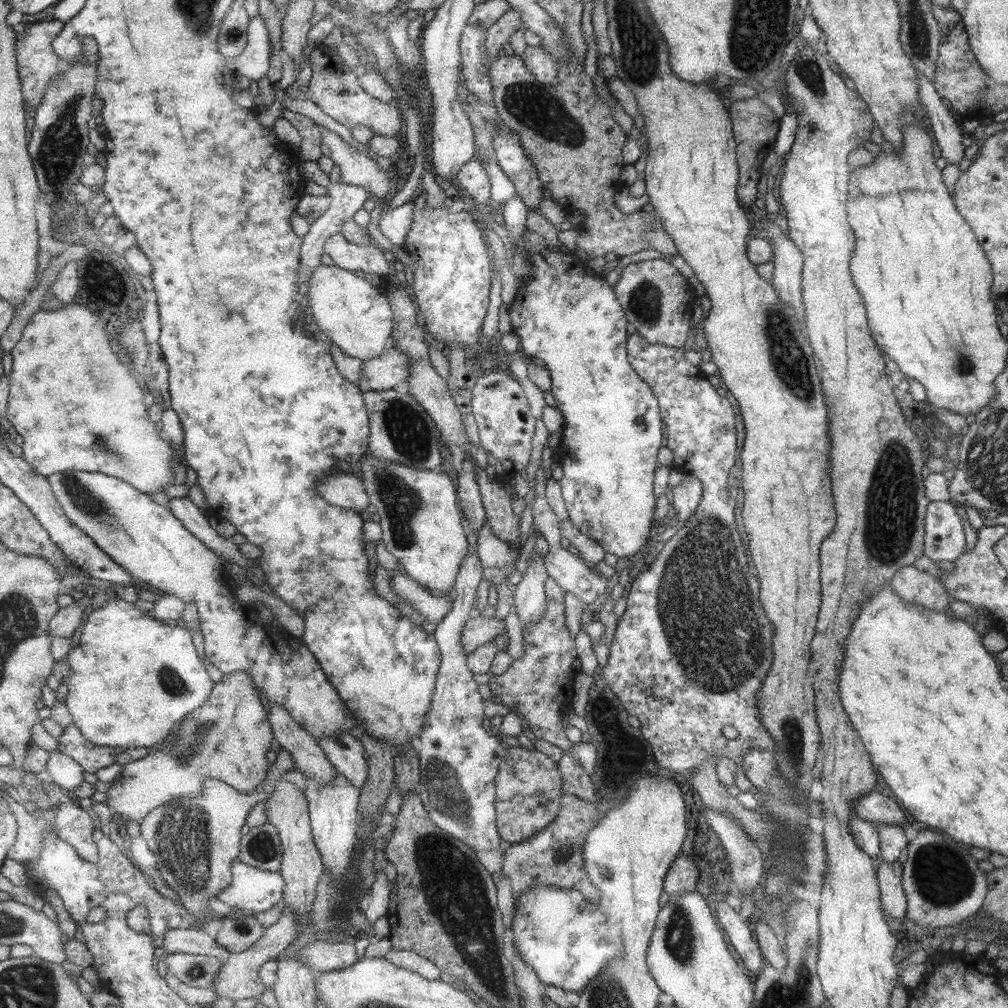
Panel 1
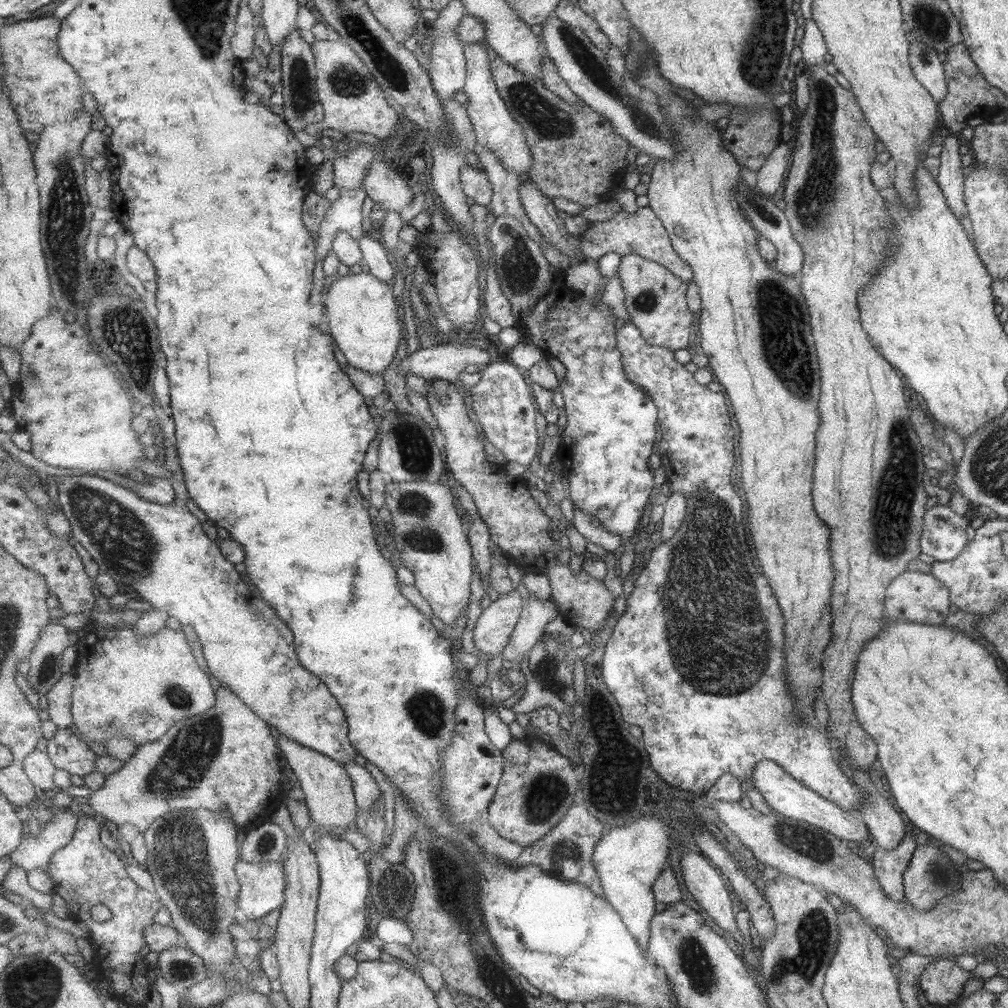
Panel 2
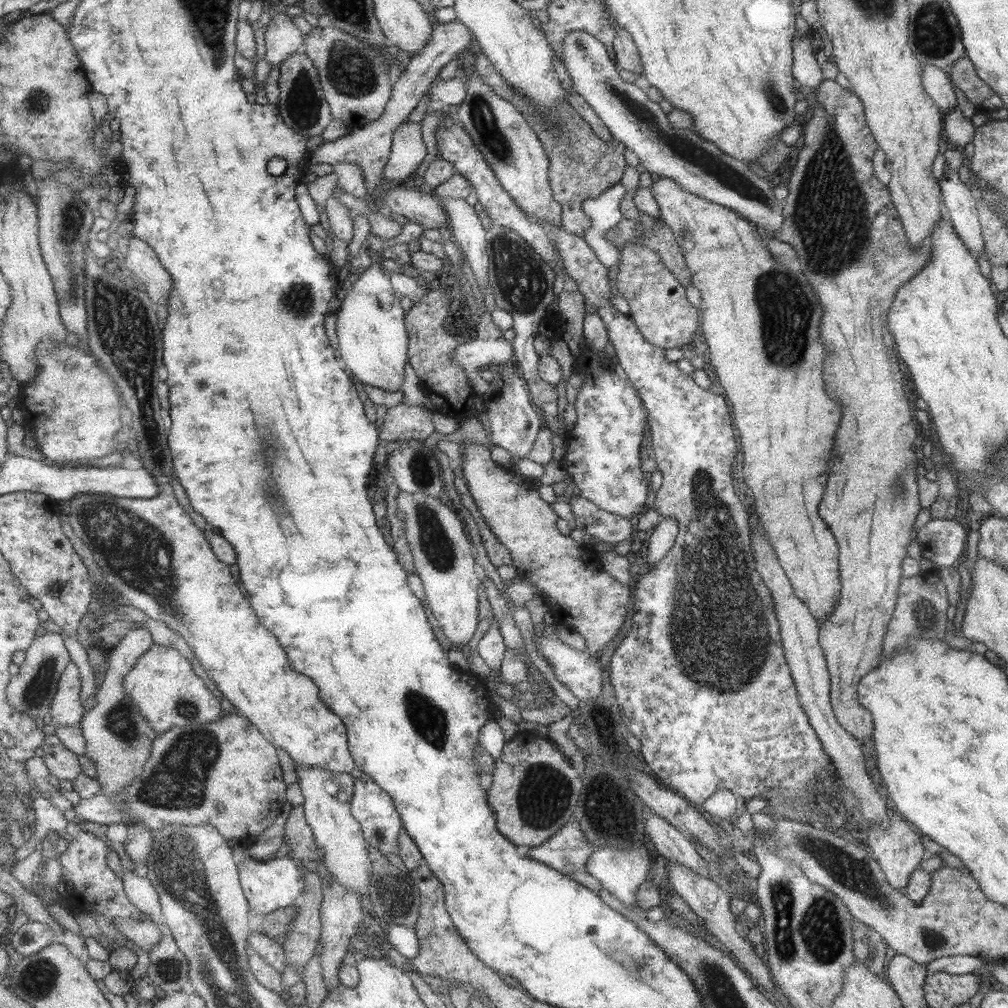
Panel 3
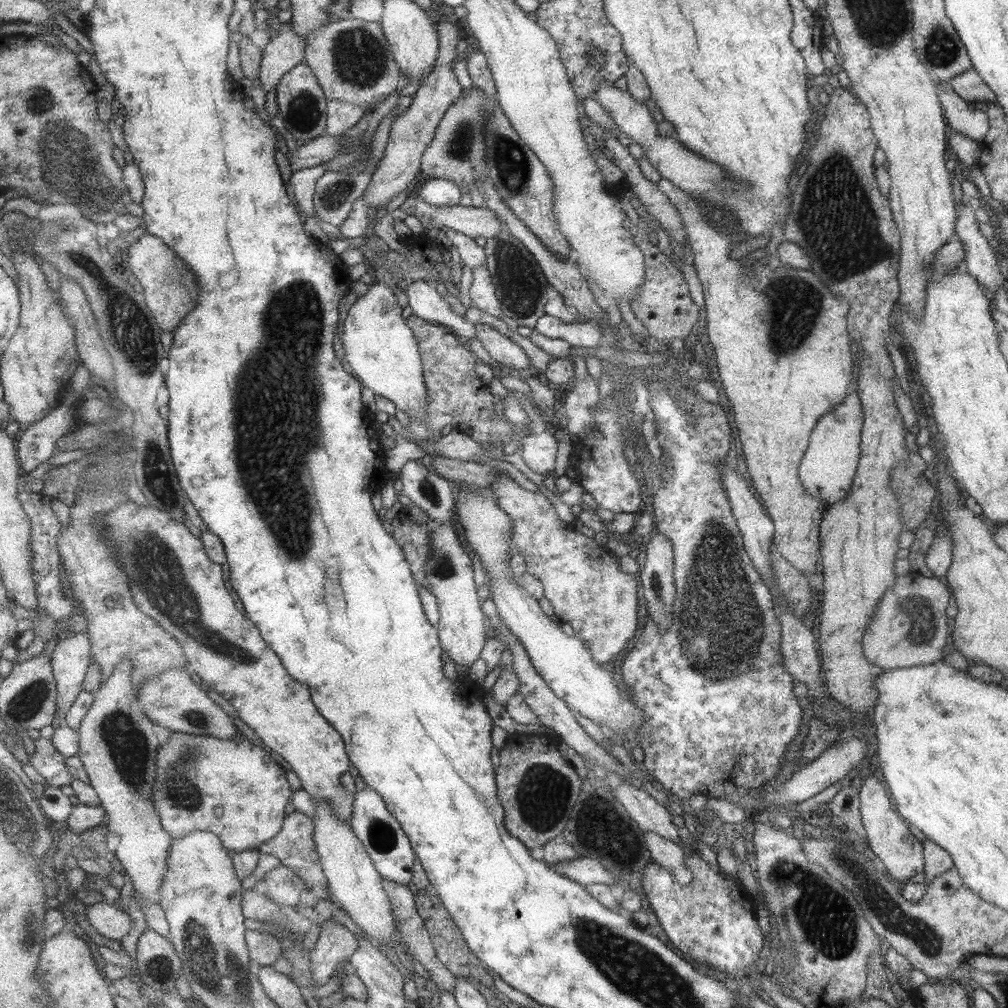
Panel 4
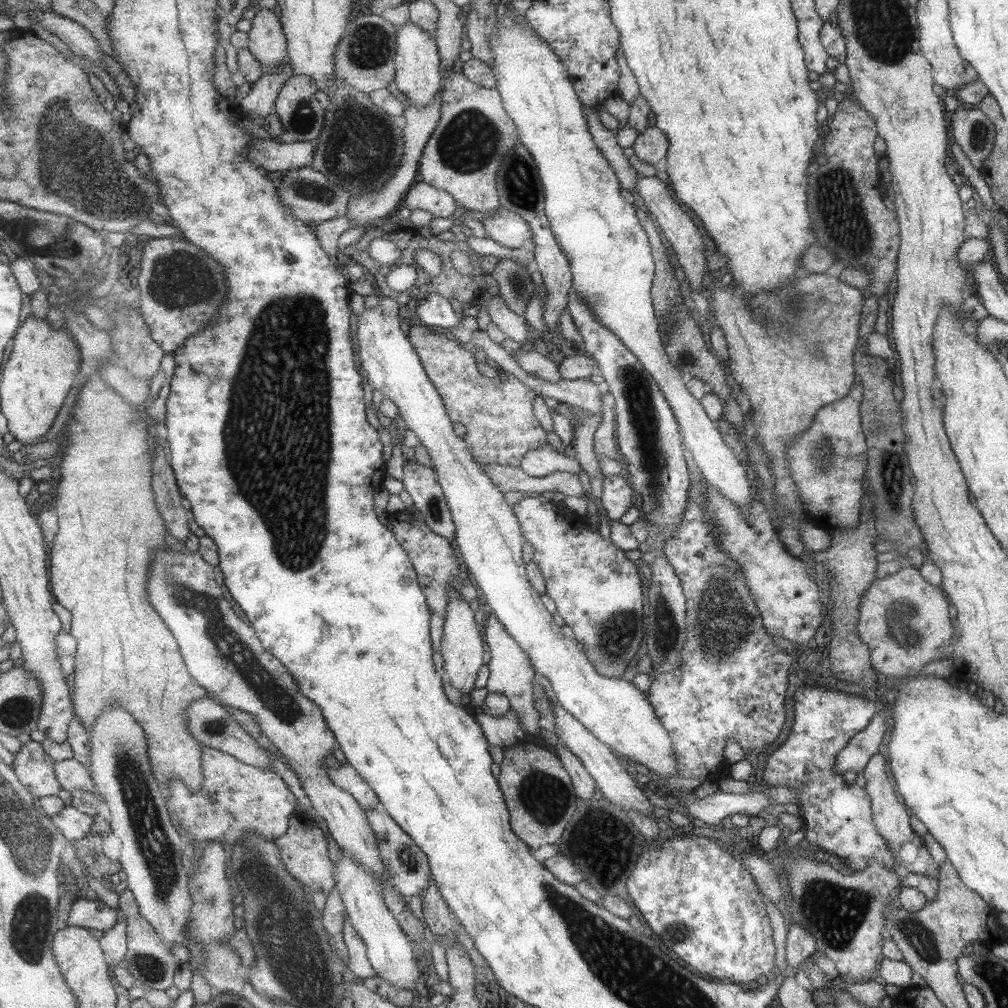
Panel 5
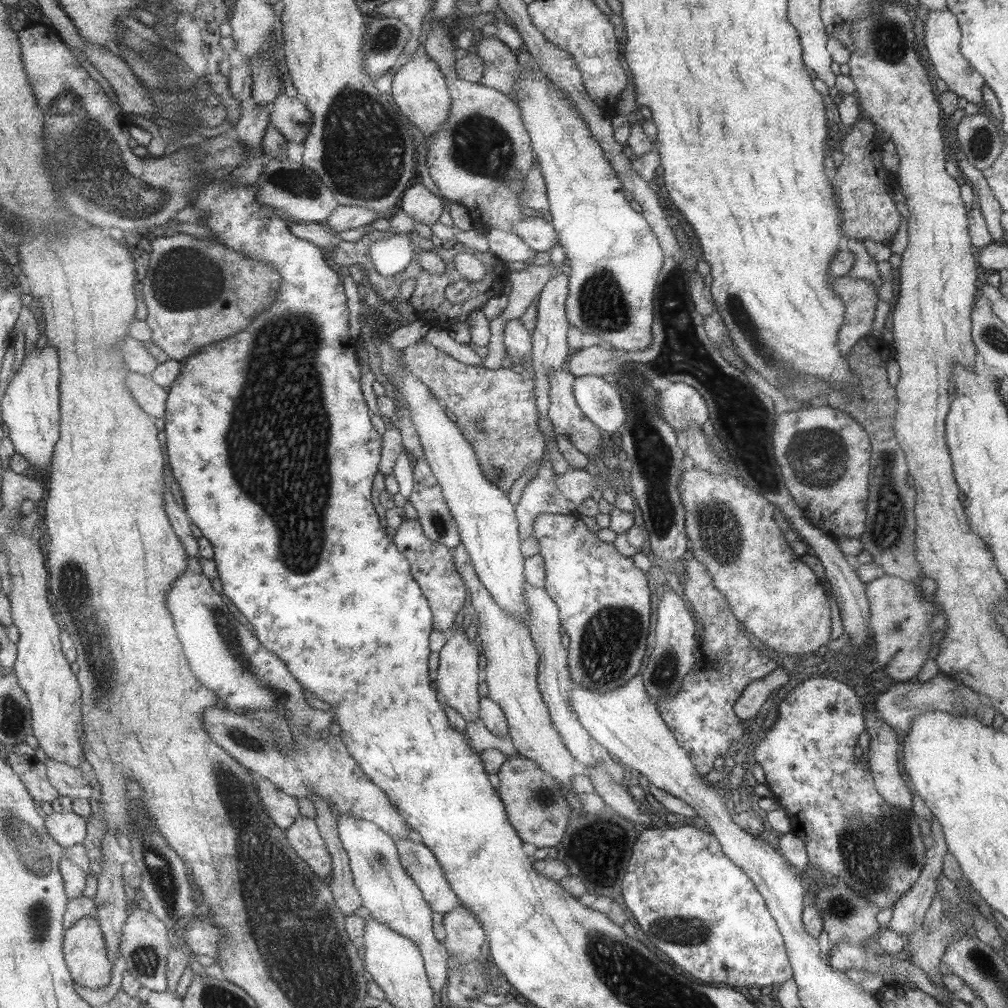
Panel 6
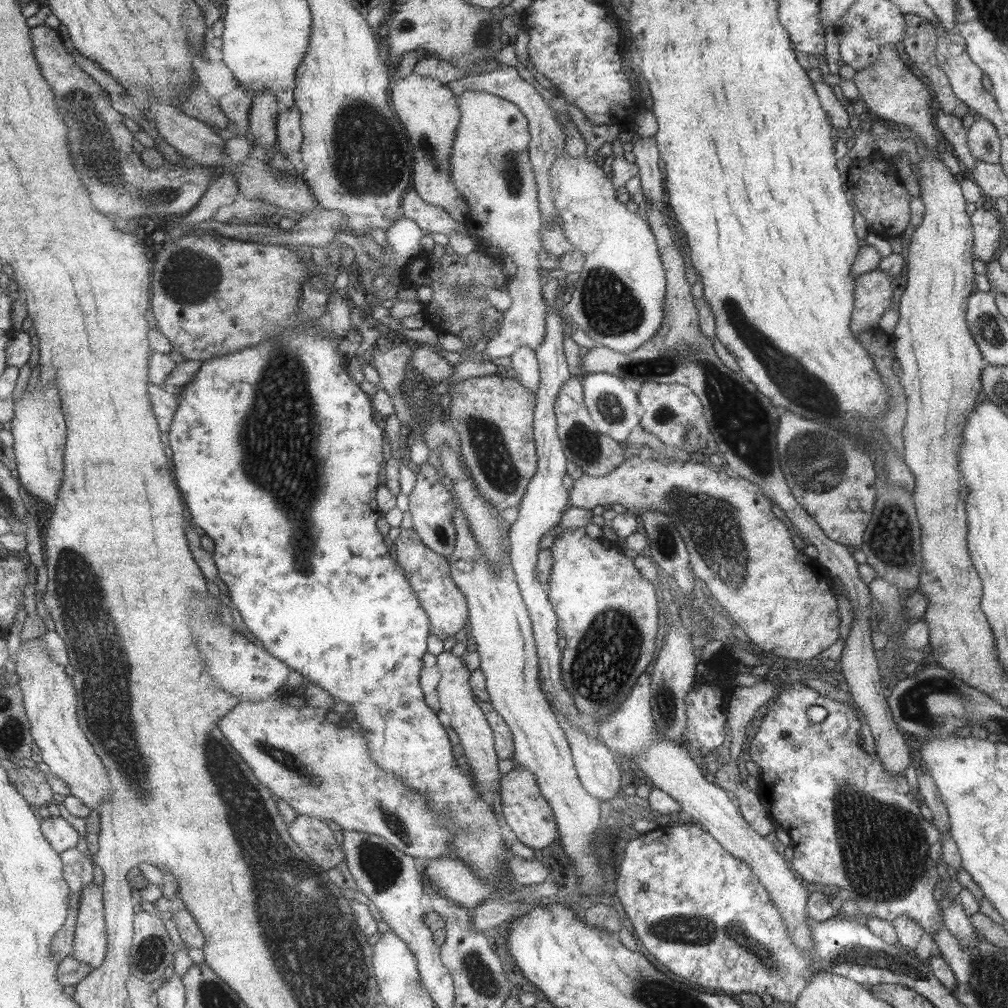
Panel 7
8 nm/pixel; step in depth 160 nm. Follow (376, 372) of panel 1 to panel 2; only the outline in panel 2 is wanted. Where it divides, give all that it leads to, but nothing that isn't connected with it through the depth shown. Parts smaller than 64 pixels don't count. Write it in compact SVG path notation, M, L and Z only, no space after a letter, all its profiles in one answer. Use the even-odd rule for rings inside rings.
M437 344L417 349L401 361L398 370L403 376L411 374L453 383L455 376L466 366L475 365L480 369L487 366L488 357L493 352L469 344Z

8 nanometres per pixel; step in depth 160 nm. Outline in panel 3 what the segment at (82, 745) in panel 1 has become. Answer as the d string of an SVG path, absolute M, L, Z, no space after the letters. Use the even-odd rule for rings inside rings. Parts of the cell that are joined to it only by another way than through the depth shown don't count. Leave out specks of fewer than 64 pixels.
M56 734L46 736L41 746L41 754L49 767L50 774L55 775L61 781L73 782L82 773L78 755L65 746Z

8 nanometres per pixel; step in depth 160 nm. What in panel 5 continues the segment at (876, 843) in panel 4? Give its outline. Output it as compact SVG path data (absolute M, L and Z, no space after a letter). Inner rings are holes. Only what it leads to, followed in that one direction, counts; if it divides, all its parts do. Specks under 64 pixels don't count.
M875 751L869 757L867 764L862 768L862 773L866 780L864 789L872 800L872 819L875 821L877 832L884 837L885 844L888 845L889 852L896 860L896 864L903 866L911 874L928 876L938 882L939 865L929 856L928 850L924 846L924 839L911 830L907 807L904 805L902 798L895 794L893 786L889 784L889 776L885 772L885 758L879 751Z

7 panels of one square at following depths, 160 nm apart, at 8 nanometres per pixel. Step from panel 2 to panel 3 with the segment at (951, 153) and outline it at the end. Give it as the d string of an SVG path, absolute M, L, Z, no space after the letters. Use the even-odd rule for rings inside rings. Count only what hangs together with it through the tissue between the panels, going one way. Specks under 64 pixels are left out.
M952 170L943 172L938 179L941 200L944 200L945 215L954 233L959 237L969 254L984 254L984 242L978 222L976 199L964 182Z

